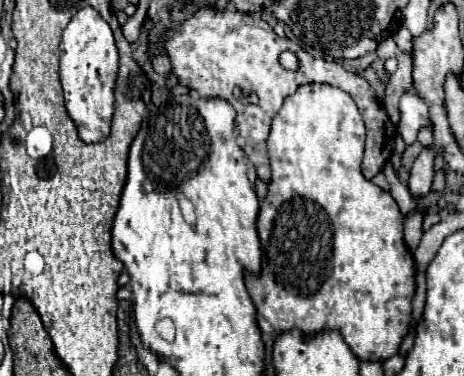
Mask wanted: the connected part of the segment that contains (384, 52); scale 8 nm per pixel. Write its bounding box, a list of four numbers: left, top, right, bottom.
[377,38,397,60]

